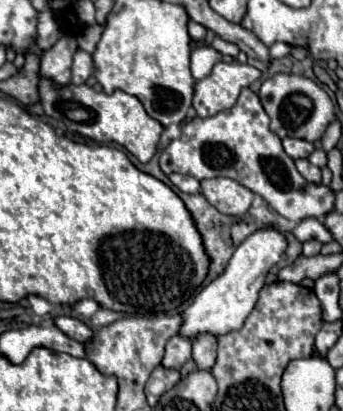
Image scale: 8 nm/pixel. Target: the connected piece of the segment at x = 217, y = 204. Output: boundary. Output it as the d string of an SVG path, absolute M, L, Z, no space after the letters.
M215 177L215 179L203 179L201 181L201 193L207 197L207 201L225 215L243 215L255 195L245 185L227 179L227 177Z

